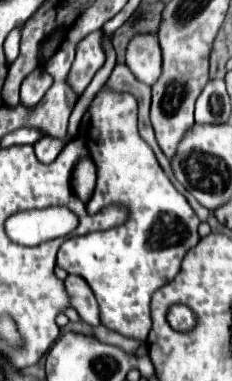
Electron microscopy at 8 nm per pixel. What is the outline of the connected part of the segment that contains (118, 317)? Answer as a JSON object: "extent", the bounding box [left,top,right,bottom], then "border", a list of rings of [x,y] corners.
{"extent":[58,90,200,342],"border":[[[100,90],[96,98],[90,104],[92,122],[86,136],[86,146],[90,150],[90,156],[96,164],[98,182],[94,188],[94,194],[88,204],[126,204],[130,210],[130,218],[126,224],[104,230],[104,232],[92,232],[80,238],[66,240],[58,250],[58,266],[62,266],[68,274],[82,276],[88,286],[92,288],[98,308],[100,308],[100,324],[108,330],[114,330],[126,338],[146,342],[152,320],[150,320],[150,298],[152,294],[174,280],[174,276],[180,272],[180,264],[190,248],[194,248],[200,240],[198,236],[198,216],[190,208],[188,200],[172,186],[164,170],[160,168],[152,148],[140,138],[136,128],[136,112],[138,104],[132,94],[126,92],[110,92]]]}

